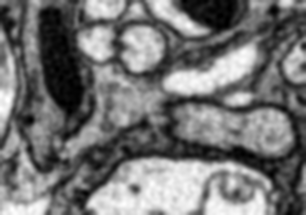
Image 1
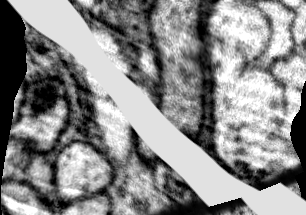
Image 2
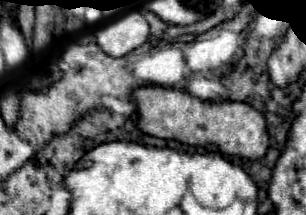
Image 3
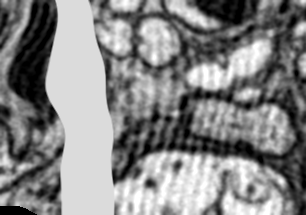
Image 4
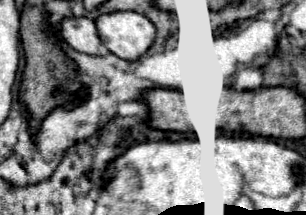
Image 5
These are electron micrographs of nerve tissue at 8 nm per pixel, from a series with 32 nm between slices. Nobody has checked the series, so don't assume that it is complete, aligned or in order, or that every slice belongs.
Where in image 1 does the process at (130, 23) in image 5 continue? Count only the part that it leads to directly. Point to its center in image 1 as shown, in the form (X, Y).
(141, 46)

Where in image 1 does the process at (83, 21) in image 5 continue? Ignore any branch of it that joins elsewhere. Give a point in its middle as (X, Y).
(96, 42)

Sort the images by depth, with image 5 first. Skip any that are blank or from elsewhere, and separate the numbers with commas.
5, 2, 3, 4, 1

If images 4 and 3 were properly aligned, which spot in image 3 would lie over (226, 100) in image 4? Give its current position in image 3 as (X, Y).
(187, 94)

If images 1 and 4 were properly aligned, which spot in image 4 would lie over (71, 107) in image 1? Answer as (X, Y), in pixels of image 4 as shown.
(39, 102)

